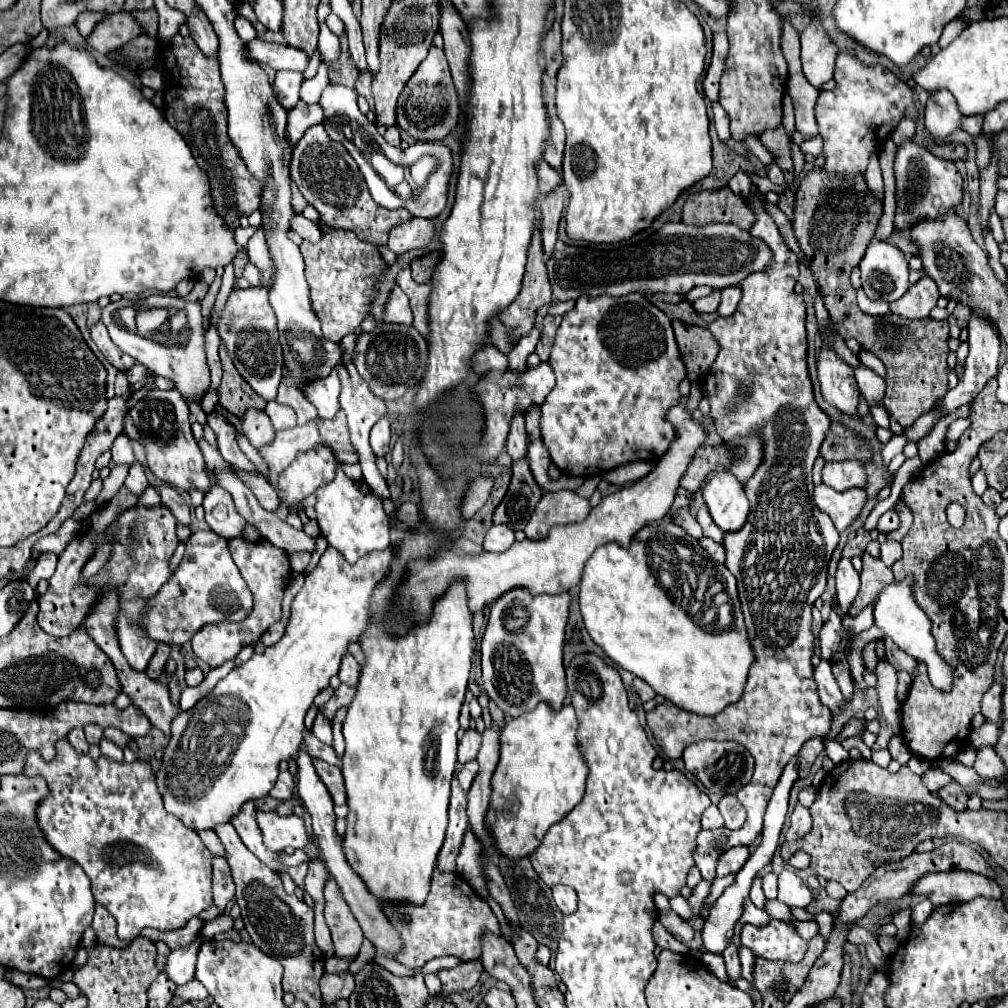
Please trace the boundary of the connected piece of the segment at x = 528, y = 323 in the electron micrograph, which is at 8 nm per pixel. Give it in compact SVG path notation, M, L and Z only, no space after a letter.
M535 221L521 291L517 299L499 315L501 323L509 327L509 339L513 339L513 345L517 345L517 341L535 327L537 309L541 305L549 305L553 299L545 261L547 261L545 253L541 251L541 231L539 231L539 223Z

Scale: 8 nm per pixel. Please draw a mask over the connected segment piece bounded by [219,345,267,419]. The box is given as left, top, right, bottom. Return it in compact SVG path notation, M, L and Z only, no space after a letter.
M219 347L219 355L221 355L221 363L223 363L223 381L221 381L221 405L235 417L241 419L241 415L245 415L245 411L249 409L257 409L257 411L265 411L267 401L261 399L247 383L245 379L237 373L233 361L227 357L225 347Z

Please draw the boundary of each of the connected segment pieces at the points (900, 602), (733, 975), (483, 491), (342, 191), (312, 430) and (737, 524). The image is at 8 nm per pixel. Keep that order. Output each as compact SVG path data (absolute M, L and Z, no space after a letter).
M907 577L901 583L891 583L887 585L875 603L875 625L883 629L887 637L891 637L907 655L911 655L917 663L923 663L927 667L927 675L933 687L939 687L939 691L951 691L953 685L953 669L949 663L939 655L935 647L935 639L931 635L931 621L925 617L925 613L919 609L913 597L913 577Z
M733 943L723 951L723 959L725 959L725 965L727 965L729 985L733 987L735 981L741 979L741 963L739 963L739 955L737 955L737 949L735 949Z
M480 476L469 485L463 495L460 506L463 522L471 519L485 504L489 498L491 487L493 487L493 479L485 476Z
M311 125L305 135L301 137L299 145L295 147L289 163L289 173L303 197L307 199L309 205L313 205L321 221L333 229L349 229L353 231L359 239L365 239L367 243L373 243L375 247L387 245L389 231L397 227L399 223L411 221L413 215L405 209L389 211L377 203L373 203L373 197L369 195L369 189L365 187L365 179L361 171L357 171L357 163L353 163L353 157L345 147L329 139L325 133L325 127Z
M309 423L305 427L295 427L289 431L279 431L271 445L259 449L259 455L269 465L269 483L277 487L279 473L303 451L321 443L317 423Z
M729 471L713 475L701 489L703 501L709 507L713 521L721 531L739 531L749 515L749 501L745 497L743 485L733 479Z

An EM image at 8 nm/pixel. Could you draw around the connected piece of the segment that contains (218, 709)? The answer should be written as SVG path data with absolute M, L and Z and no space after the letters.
M391 545L389 549L373 551L351 565L341 559L339 551L329 547L321 555L317 567L305 577L305 585L293 599L291 621L283 639L267 647L263 655L253 655L245 665L235 667L205 699L201 699L193 709L185 713L181 711L177 719L173 719L171 739L155 777L165 809L185 827L201 831L229 823L247 801L265 797L271 791L277 781L281 761L297 761L299 743L305 731L305 713L313 705L313 699L329 687L329 679L337 675L349 643L359 643L367 631L371 623L369 605L373 589L389 573L393 555L395 547Z

